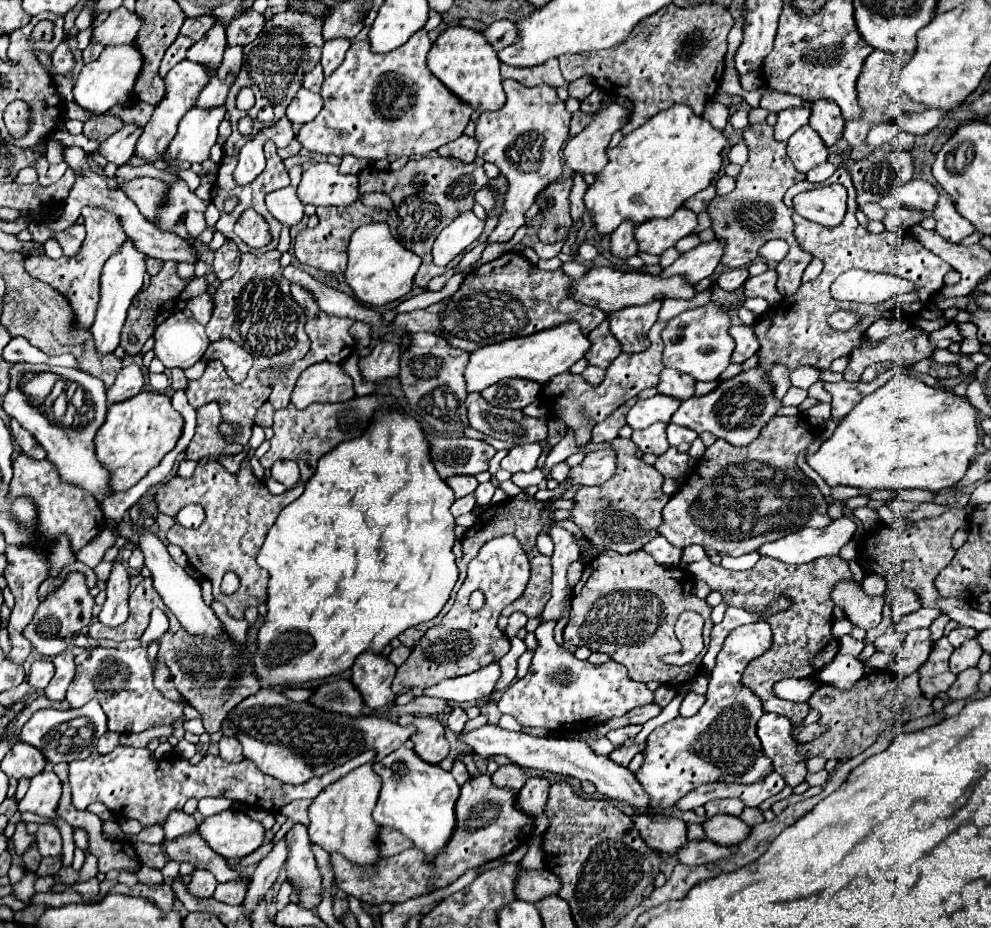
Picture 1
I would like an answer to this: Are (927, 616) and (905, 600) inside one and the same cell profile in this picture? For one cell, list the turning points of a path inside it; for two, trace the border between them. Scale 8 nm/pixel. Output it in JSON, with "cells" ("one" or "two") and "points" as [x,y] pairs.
{"cells":"two","points":[[895,629],[899,625],[899,620],[903,619],[903,616],[915,613],[921,607]]}

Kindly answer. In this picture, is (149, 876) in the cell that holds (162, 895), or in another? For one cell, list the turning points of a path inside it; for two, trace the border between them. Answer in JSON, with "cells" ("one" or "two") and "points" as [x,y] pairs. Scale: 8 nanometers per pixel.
{"cells":"two","points":[[140,882],[146,884],[147,886],[158,886],[159,884],[165,883]]}

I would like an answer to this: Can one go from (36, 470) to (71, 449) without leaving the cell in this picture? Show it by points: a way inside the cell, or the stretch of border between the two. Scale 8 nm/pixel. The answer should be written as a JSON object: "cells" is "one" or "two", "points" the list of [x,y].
{"cells":"two","points":[[47,458],[56,466],[56,469],[59,471],[59,478],[62,478],[63,482],[73,483],[83,490],[90,491],[101,502]]}

